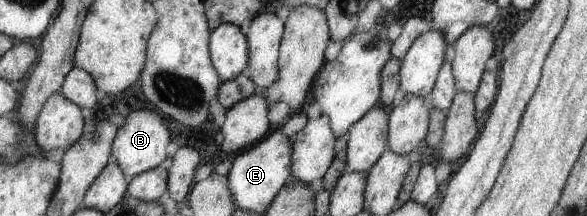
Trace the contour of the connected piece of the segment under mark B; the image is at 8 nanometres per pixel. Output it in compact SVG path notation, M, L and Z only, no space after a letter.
M135 110L127 116L125 124L118 128L113 142L112 159L124 173L139 175L143 171L154 169L165 160L169 142L169 128L165 126L165 120L159 114L155 114L153 110Z

